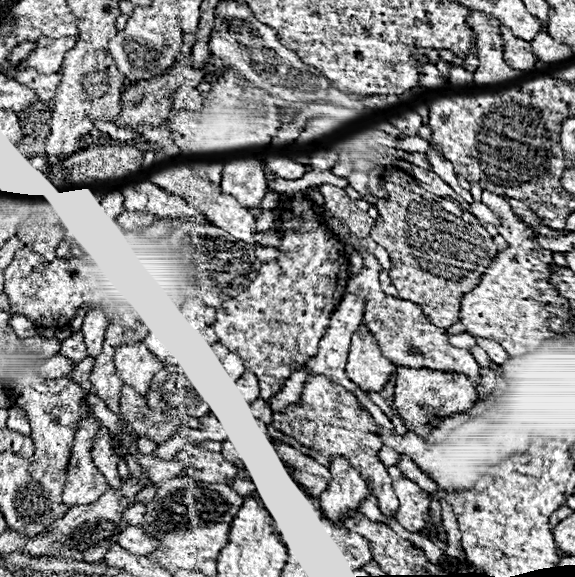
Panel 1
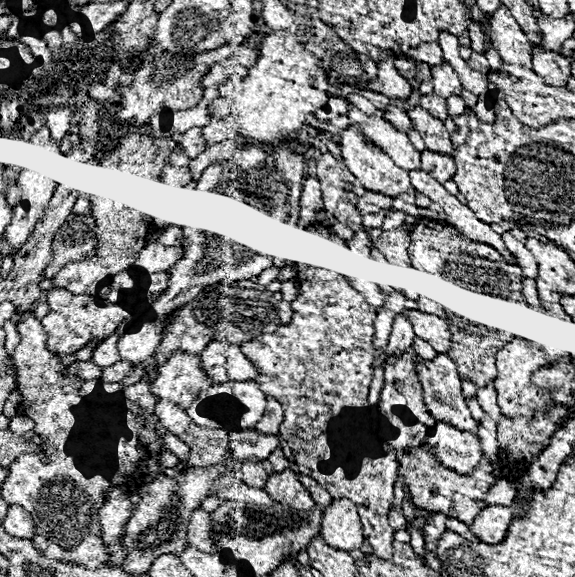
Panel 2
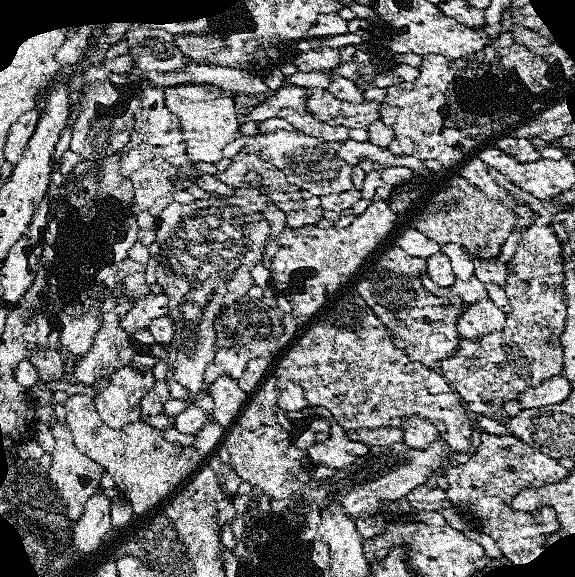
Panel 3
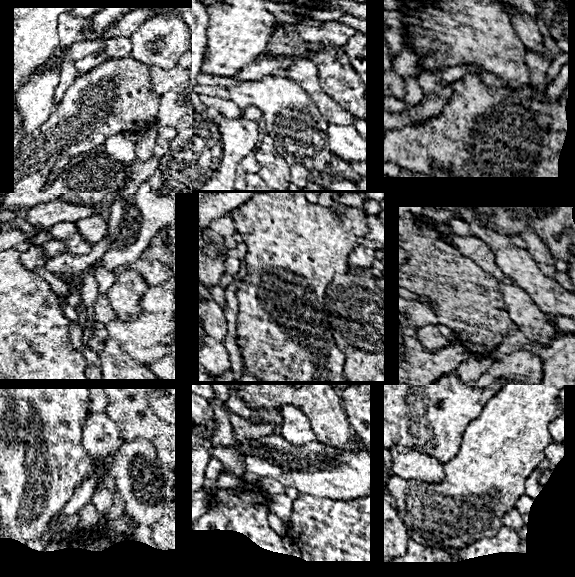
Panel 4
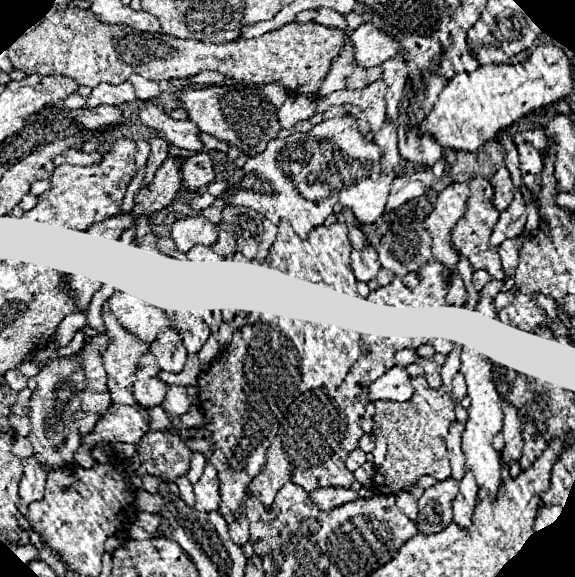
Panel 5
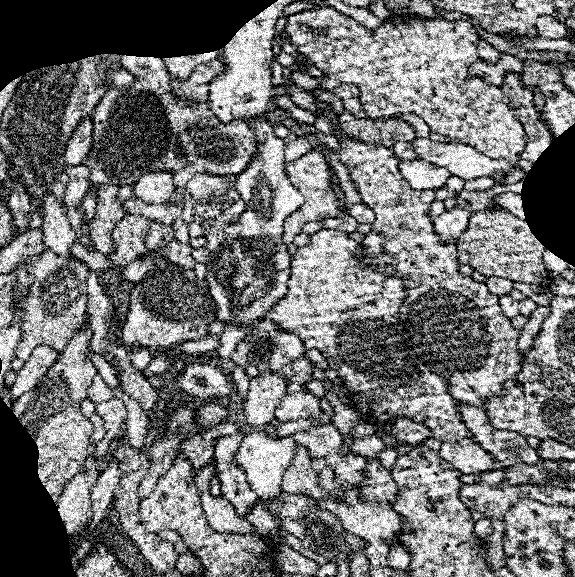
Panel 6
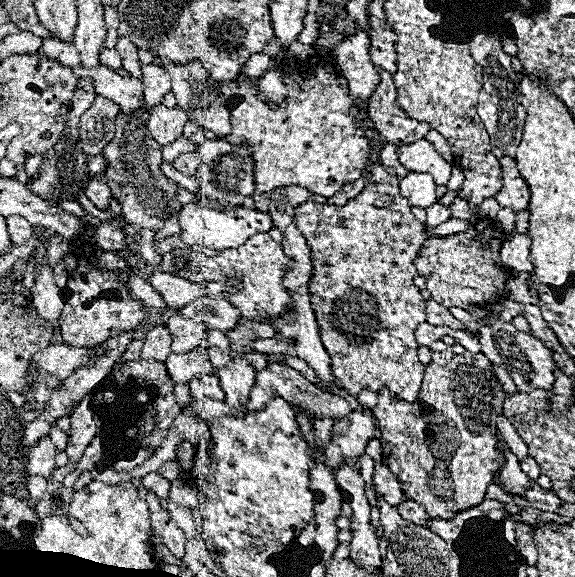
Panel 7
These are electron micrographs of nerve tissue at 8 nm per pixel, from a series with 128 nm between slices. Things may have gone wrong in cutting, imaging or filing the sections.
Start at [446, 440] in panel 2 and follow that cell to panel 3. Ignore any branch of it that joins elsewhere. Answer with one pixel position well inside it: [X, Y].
[482, 319]

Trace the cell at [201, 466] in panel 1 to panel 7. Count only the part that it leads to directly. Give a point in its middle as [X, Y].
[207, 386]

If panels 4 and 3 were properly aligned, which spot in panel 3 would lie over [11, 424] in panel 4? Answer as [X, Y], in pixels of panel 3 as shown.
[155, 529]

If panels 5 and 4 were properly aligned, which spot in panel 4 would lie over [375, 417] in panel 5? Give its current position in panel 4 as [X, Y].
[407, 288]

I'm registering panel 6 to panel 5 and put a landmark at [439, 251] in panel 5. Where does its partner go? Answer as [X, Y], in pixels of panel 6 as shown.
[363, 163]

